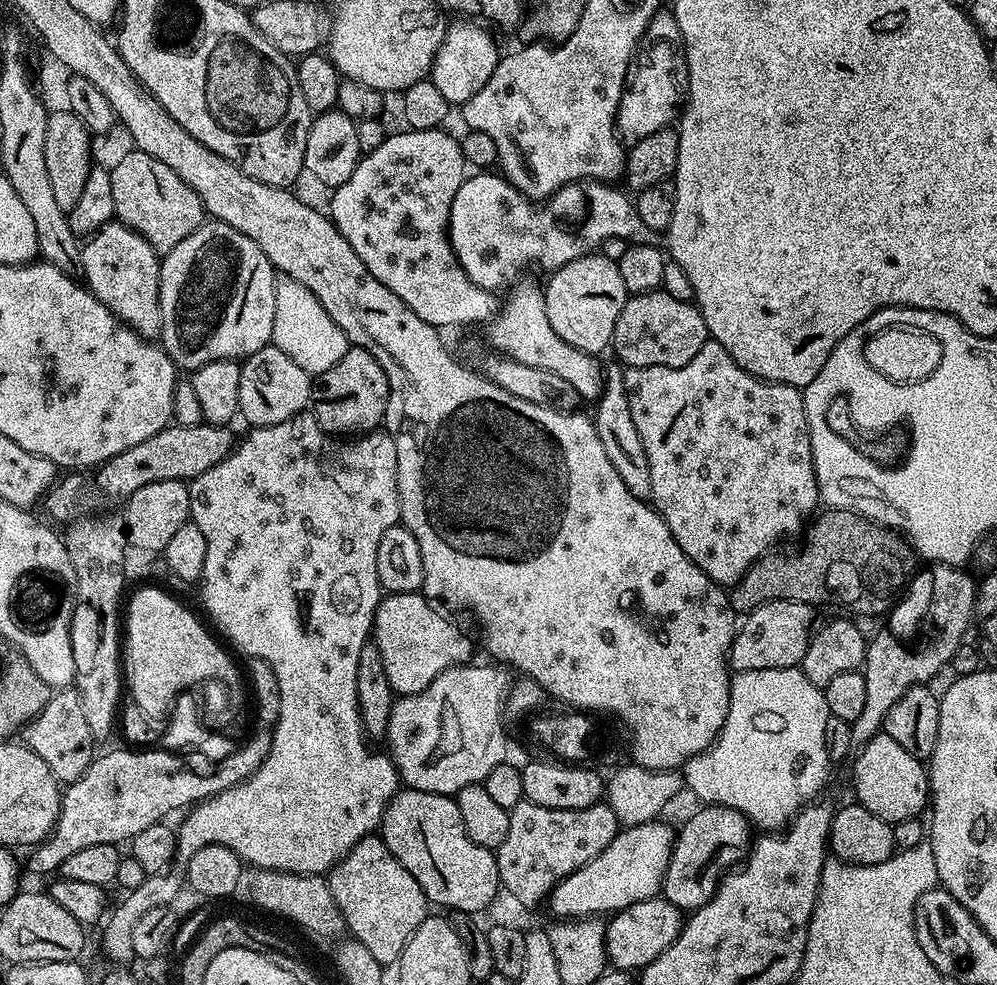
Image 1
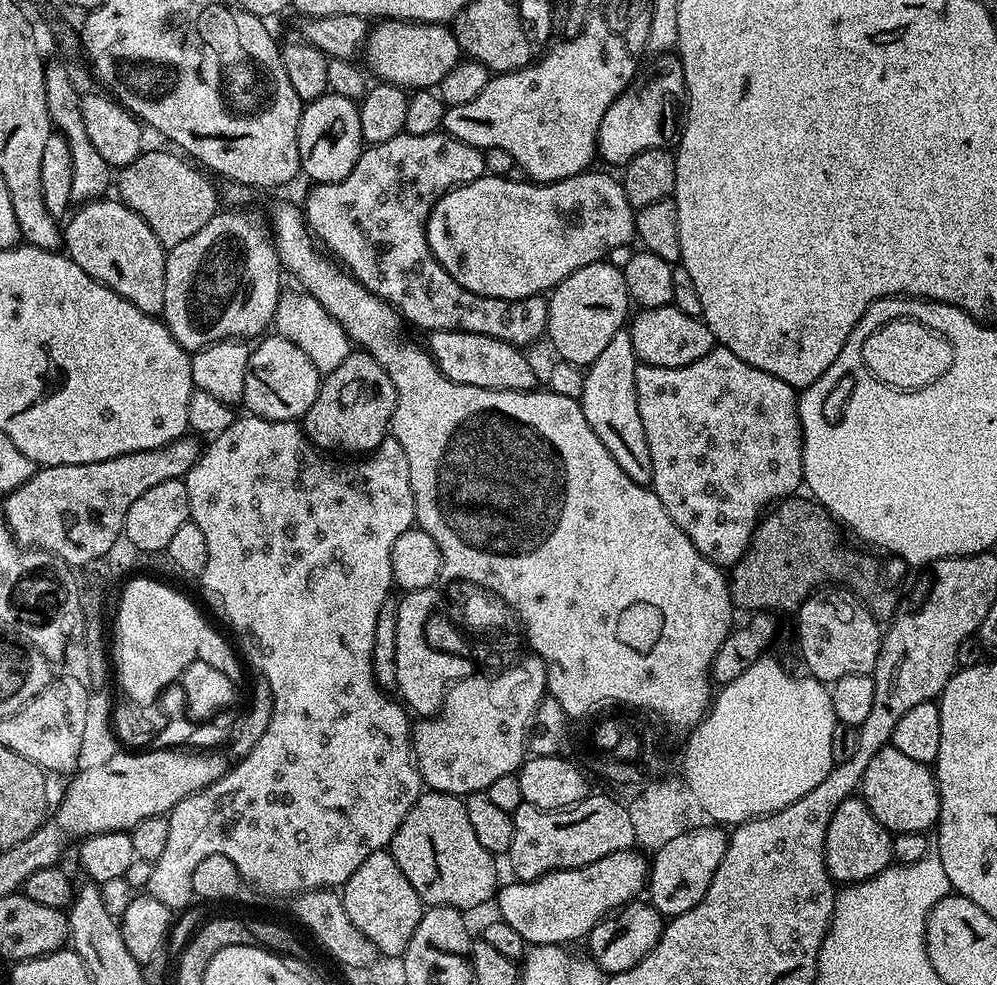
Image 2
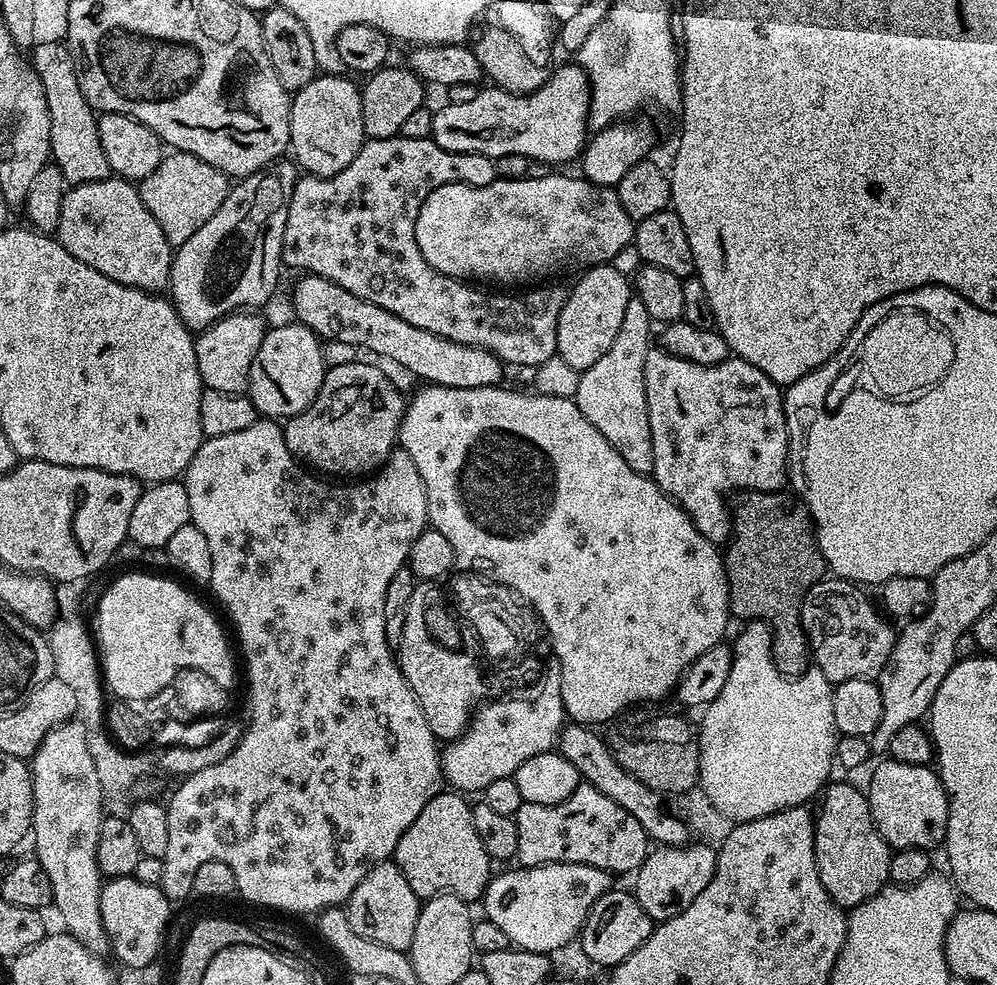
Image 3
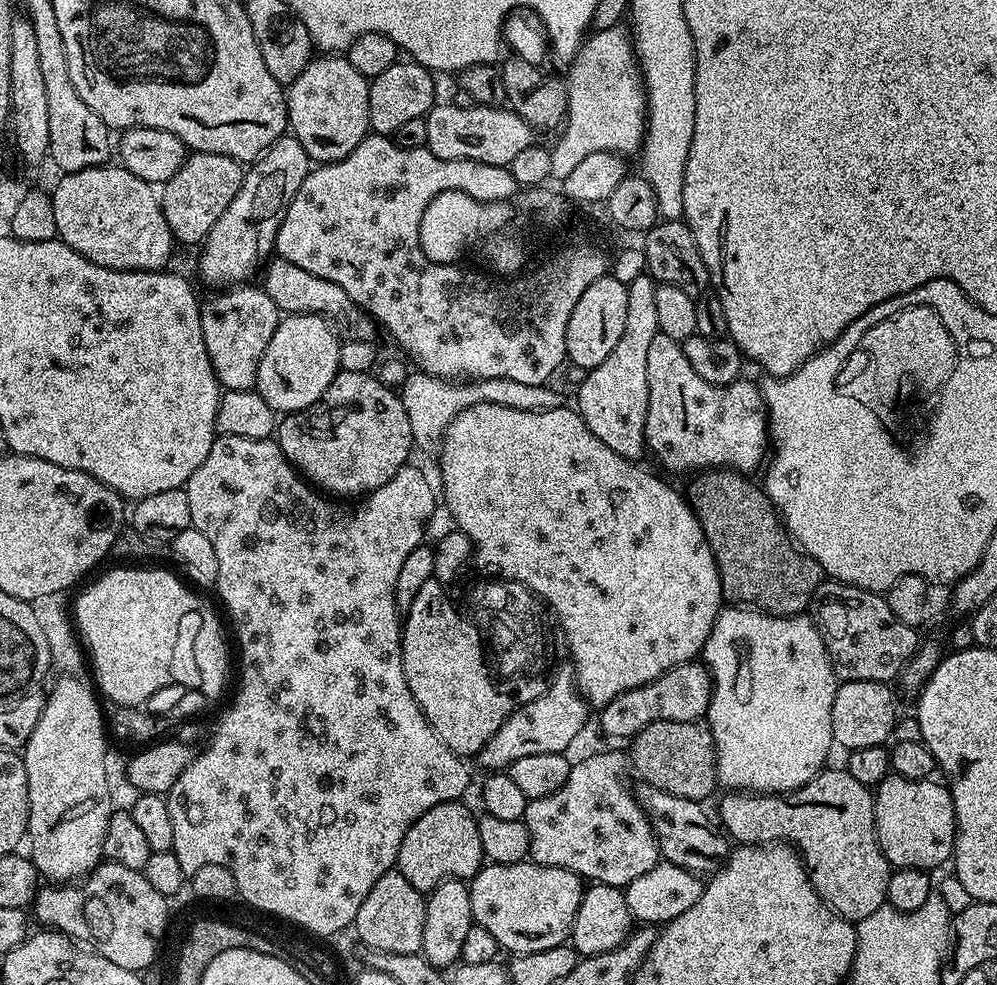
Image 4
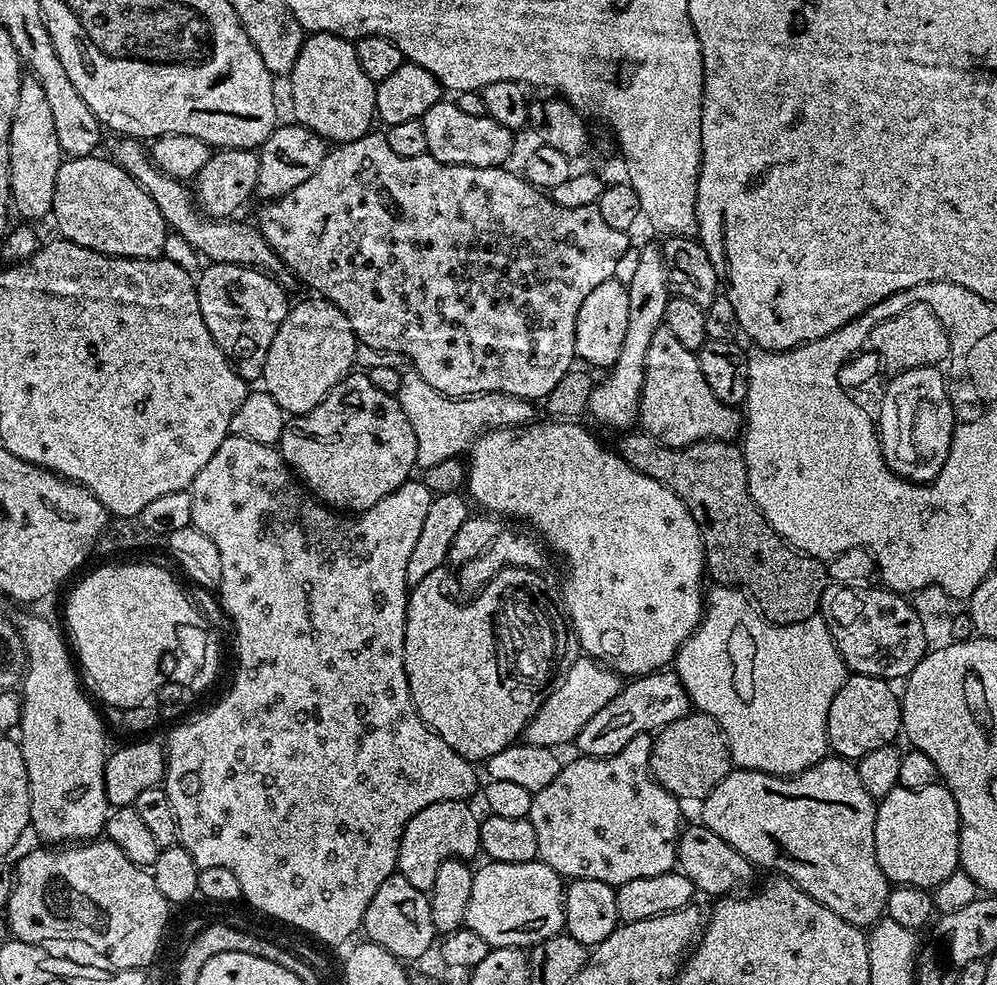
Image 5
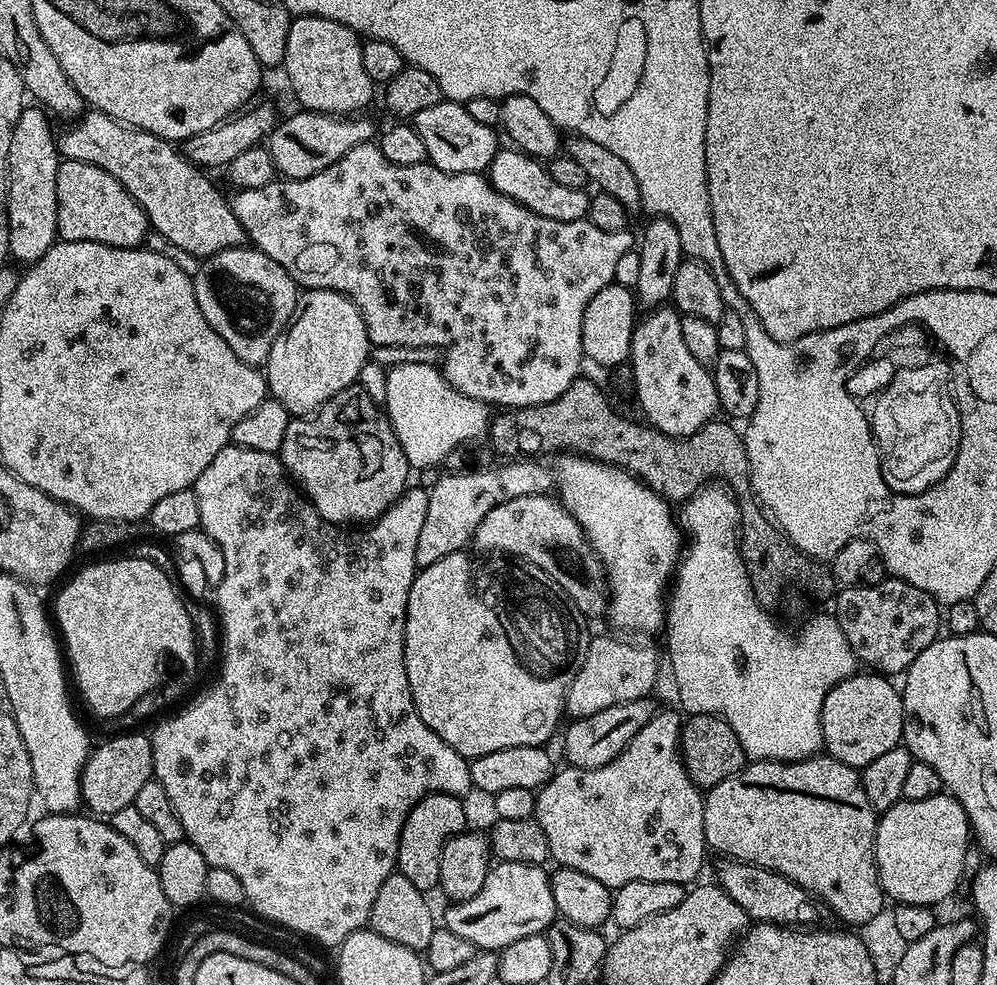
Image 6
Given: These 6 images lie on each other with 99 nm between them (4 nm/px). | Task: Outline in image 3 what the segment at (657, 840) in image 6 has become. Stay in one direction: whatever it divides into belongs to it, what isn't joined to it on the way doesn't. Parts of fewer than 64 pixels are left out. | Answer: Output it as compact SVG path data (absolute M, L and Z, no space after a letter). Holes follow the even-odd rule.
M583 782L570 798L557 804L523 804L514 819L518 826L516 860L526 868L535 869L543 864L585 864L610 874L632 874L642 866L650 851L648 835L638 826L638 818Z

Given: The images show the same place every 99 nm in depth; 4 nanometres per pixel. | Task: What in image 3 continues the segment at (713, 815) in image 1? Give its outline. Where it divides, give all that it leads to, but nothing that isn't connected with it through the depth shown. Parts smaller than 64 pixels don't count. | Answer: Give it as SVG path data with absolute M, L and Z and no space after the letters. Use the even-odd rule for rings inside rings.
M689 842L682 848L653 847L649 851L648 857L642 862L642 866L637 868L634 873L634 879L636 879L635 898L652 921L669 920L674 918L674 914L682 914L682 910L686 910L686 906L690 906L690 902L694 902L694 898L698 898L698 894L702 894L702 890L706 890L710 878L714 878L715 869L716 848L709 847L703 842Z

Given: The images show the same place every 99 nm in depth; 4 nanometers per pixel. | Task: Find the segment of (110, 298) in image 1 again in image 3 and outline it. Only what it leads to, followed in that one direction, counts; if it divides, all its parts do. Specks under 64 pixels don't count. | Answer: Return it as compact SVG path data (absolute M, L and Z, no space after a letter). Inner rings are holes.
M109 178L71 185L62 198L62 218L58 222L55 235L61 246L70 250L74 258L78 258L78 262L86 262L90 270L98 270L98 274L106 274L106 278L114 278L126 286L141 288L143 292L153 294L163 293L169 287L174 246L166 238L166 234L162 234L162 226L154 222L154 214L146 210L146 202L142 202L140 189L131 180Z

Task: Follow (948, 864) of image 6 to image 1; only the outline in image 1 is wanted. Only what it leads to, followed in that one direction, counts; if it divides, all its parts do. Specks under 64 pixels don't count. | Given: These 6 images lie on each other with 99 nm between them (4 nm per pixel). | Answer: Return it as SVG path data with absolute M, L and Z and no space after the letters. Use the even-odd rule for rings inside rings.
M877 732L855 756L851 761L852 788L856 791L855 799L866 810L870 810L870 814L894 825L903 820L917 819L921 815L920 811L929 807L930 785L925 761L902 750L902 746L898 746L898 742L894 742L894 738L890 738L887 732Z

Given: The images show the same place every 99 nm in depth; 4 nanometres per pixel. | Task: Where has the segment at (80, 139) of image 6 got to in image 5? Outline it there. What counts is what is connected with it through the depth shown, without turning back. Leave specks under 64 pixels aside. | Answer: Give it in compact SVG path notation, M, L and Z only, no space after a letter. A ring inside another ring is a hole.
M120 138L117 141L116 149L110 152L111 159L115 160L118 166L122 166L122 170L126 170L126 174L130 174L130 178L134 178L138 186L142 186L142 190L150 194L150 198L154 198L158 210L162 210L162 218L167 222L169 229L177 232L182 238L186 238L186 242L190 242L190 246L194 246L205 261L214 264L242 264L250 268L258 268L261 272L275 276L276 281L285 290L291 289L291 284L294 284L292 273L285 268L278 254L274 254L274 250L265 242L259 227L252 225L251 228L250 225L243 224L240 218L227 220L205 218L194 207L193 189L185 181L176 180L160 172L153 164L152 157L149 156L149 149L139 139Z

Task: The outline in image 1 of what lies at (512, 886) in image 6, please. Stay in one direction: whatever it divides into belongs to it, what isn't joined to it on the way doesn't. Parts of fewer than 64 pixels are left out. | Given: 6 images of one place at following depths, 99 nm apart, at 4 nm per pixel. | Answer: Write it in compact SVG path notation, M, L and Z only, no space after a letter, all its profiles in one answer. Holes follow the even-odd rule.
M656 818L647 824L625 827L623 830L617 831L610 846L606 846L606 850L602 850L602 854L598 854L590 862L586 862L586 866L574 870L574 874L570 874L562 882L556 884L552 889L551 896L546 901L547 907L552 907L556 918L600 918L604 916L603 912L615 914L622 911L623 908L634 906L634 902L653 899L661 891L664 883L664 875L672 857L673 843L673 825L661 822Z

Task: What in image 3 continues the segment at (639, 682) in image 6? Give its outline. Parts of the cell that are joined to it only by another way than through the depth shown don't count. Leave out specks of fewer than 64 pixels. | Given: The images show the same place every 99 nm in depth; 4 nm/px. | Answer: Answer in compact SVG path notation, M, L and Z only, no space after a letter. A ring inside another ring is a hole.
M555 662L549 663L542 673L542 679L532 690L532 696L526 697L525 700L496 698L493 699L496 700L493 704L485 703L480 706L485 706L485 708L477 707L468 729L462 733L458 740L451 741L443 749L444 779L455 791L461 794L483 793L484 788L490 786L490 782L498 782L498 778L506 778L507 776L515 777L518 766L522 766L522 762L526 762L526 758L534 758L534 754L551 752L559 745L560 732L566 723L566 713L562 702L560 665Z

